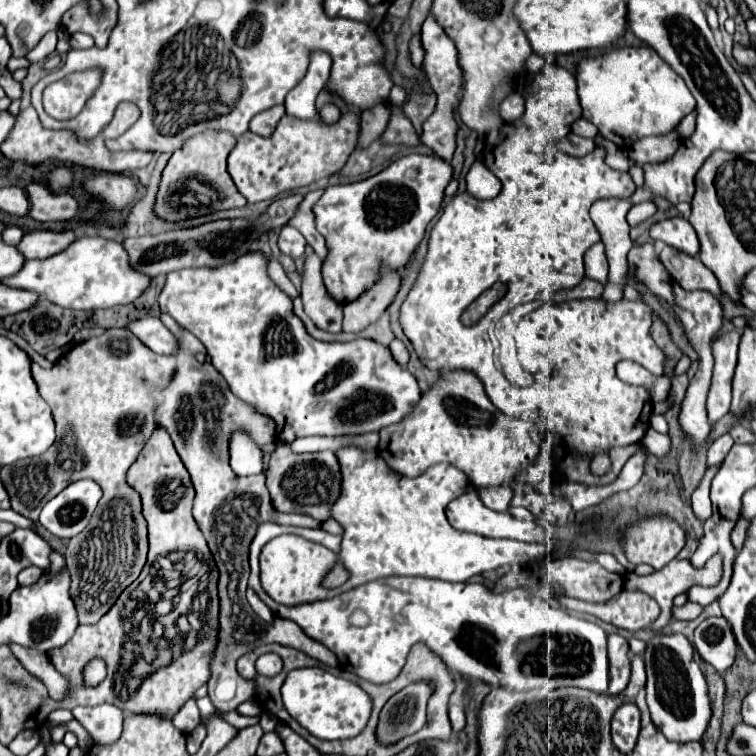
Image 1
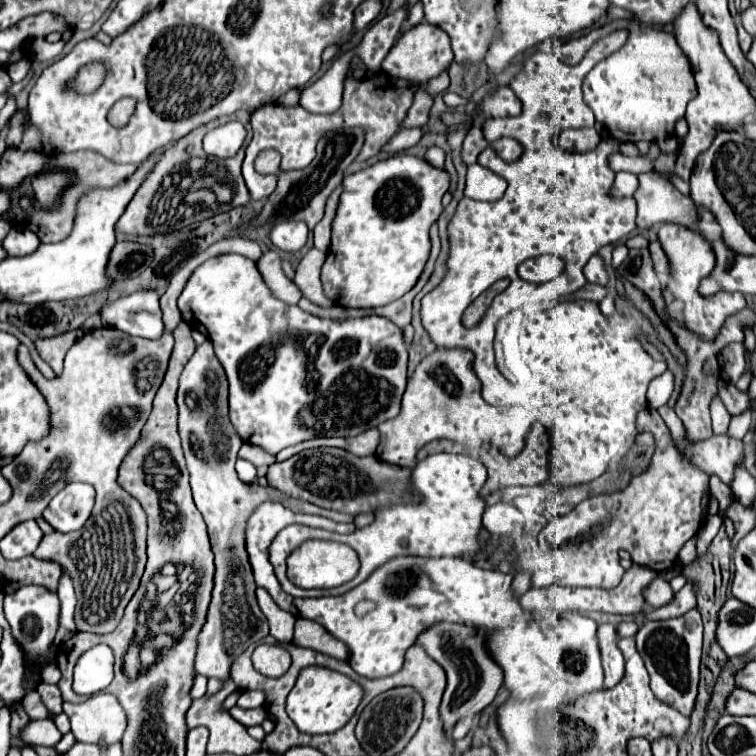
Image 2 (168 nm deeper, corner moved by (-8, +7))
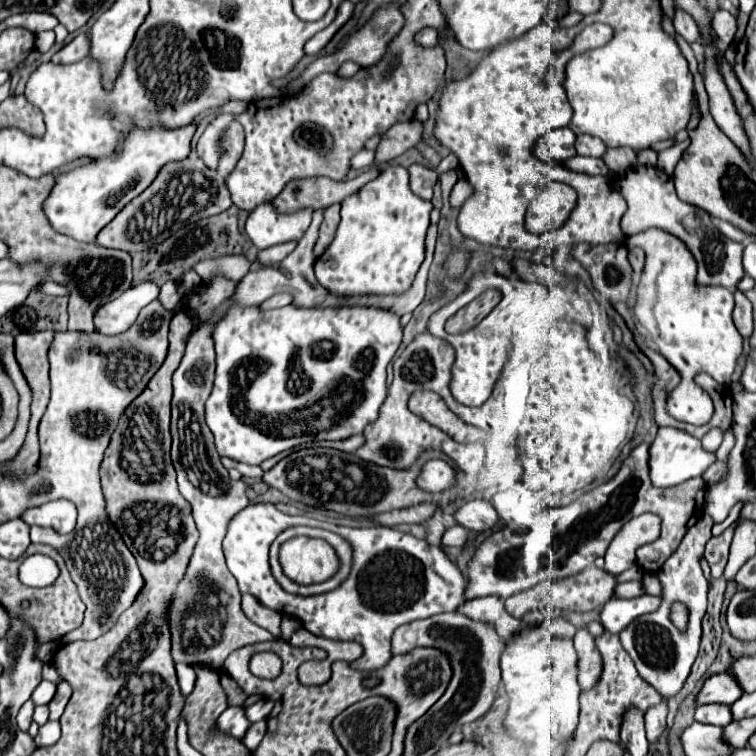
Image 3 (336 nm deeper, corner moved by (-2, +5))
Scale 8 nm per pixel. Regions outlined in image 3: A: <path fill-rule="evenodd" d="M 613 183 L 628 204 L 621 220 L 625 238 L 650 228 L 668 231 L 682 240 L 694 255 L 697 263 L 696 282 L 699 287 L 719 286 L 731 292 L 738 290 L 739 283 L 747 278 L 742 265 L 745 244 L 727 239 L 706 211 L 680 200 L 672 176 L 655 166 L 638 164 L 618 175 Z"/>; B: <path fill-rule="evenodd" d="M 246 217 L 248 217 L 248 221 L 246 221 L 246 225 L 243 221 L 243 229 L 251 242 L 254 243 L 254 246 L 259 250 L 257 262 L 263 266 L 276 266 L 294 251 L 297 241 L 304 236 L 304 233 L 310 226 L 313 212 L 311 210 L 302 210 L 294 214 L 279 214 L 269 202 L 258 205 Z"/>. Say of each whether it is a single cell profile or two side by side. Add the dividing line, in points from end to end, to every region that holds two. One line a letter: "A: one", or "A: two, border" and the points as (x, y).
A: one
B: two, border (296, 242), (283, 242), (259, 250)

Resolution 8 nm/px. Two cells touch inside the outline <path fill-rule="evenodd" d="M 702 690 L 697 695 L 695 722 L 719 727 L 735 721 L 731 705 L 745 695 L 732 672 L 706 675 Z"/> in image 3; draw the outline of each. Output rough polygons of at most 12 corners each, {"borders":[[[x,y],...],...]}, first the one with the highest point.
{"borders":[[[732,672],[706,675],[697,704],[733,705],[745,695]],[[697,704],[695,722],[719,727],[735,721],[731,705]]]}

